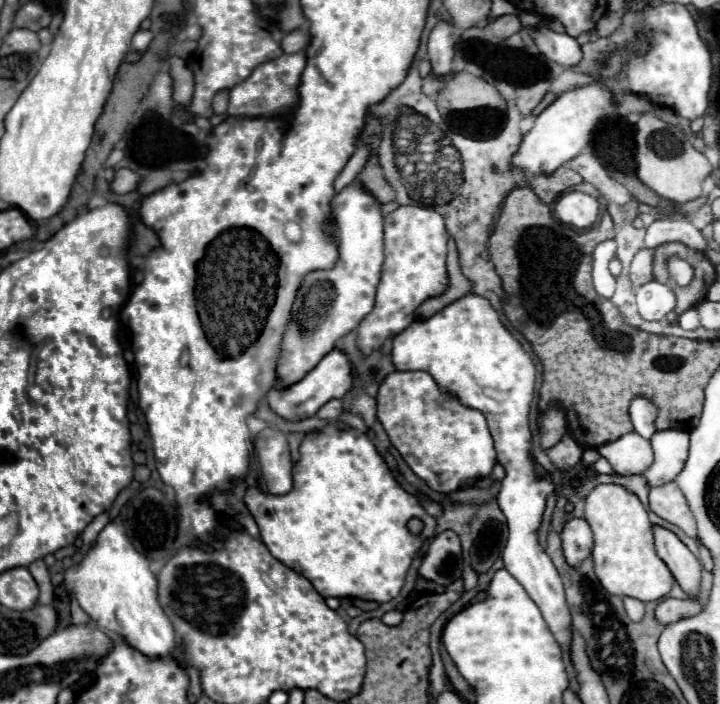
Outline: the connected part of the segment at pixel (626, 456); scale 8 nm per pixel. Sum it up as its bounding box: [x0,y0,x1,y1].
[598,433,654,475]

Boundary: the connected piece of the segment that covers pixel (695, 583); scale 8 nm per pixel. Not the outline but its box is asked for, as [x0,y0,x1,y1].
[654,525,700,597]

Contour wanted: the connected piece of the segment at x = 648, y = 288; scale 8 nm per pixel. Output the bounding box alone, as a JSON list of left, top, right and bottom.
[636,281,676,321]

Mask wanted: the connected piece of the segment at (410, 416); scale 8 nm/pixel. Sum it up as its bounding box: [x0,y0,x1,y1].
[378,371,496,493]

